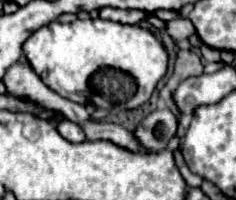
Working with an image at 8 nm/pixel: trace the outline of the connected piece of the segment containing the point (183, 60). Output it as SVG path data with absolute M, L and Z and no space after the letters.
M182 49L182 51L178 51L178 59L176 59L176 65L174 65L174 73L172 73L172 77L166 81L166 85L160 89L160 97L166 101L166 105L176 113L176 117L180 119L180 113L178 113L178 109L176 109L176 105L174 105L174 101L172 101L172 93L174 93L174 89L184 81L184 79L188 79L190 75L202 75L202 63L200 63L200 59L198 59L198 55L194 53L194 51L190 51L190 49Z

